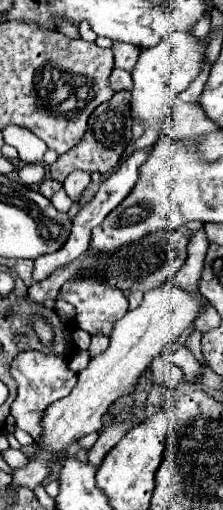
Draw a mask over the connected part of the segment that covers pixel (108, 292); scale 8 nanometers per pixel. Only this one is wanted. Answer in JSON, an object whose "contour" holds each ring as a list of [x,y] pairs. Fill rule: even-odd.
{"contour":[[[96,275],[64,283],[58,293],[76,309],[76,323],[80,329],[94,333],[112,333],[114,323],[128,311],[128,299],[116,289],[108,289]]]}

